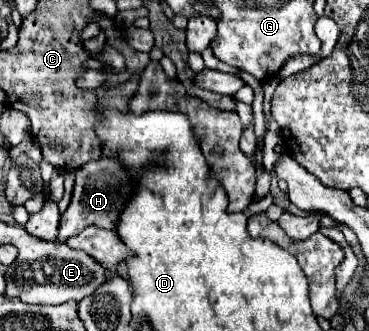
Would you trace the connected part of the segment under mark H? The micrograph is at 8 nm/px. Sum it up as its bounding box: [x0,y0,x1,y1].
[59,158,133,240]

